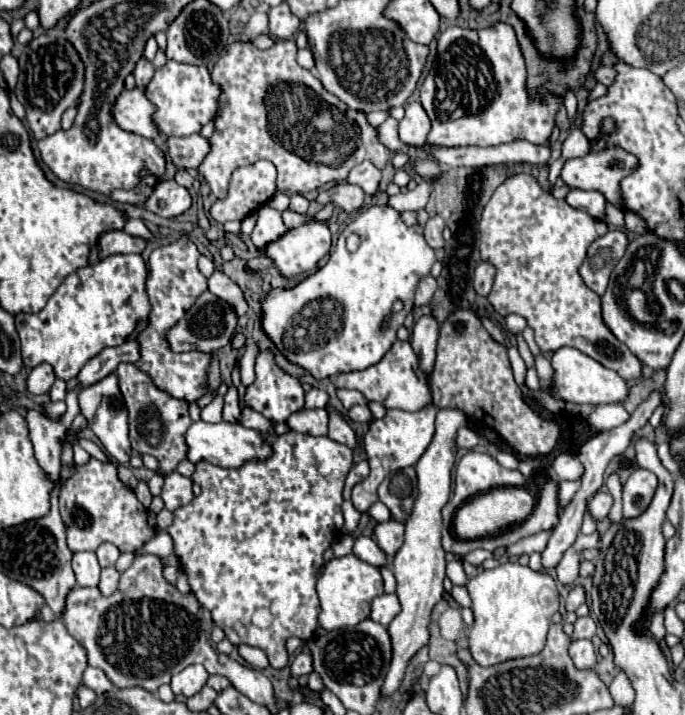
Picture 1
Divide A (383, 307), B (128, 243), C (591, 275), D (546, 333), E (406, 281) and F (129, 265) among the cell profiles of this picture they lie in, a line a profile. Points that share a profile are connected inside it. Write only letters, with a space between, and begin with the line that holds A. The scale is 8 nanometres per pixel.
A E
B
C
D
F

